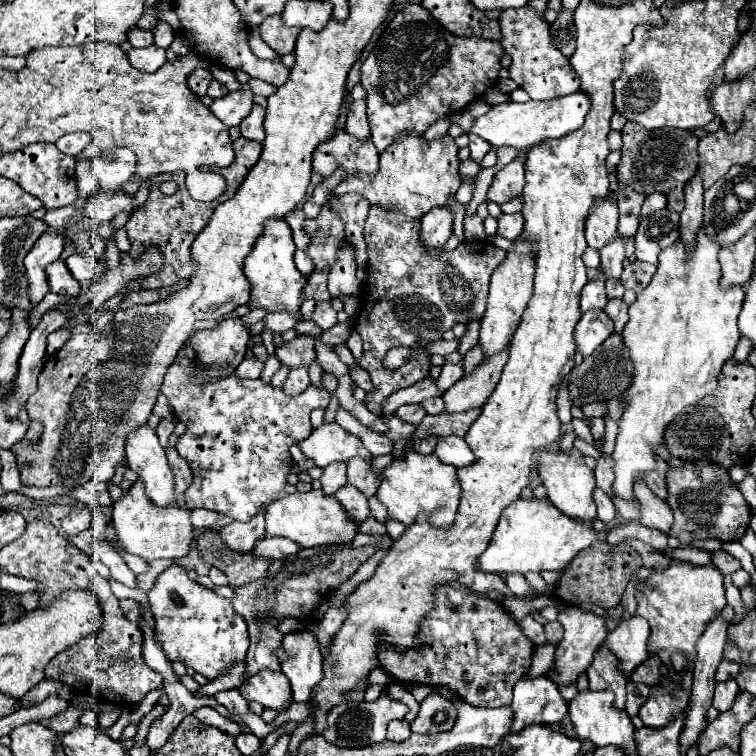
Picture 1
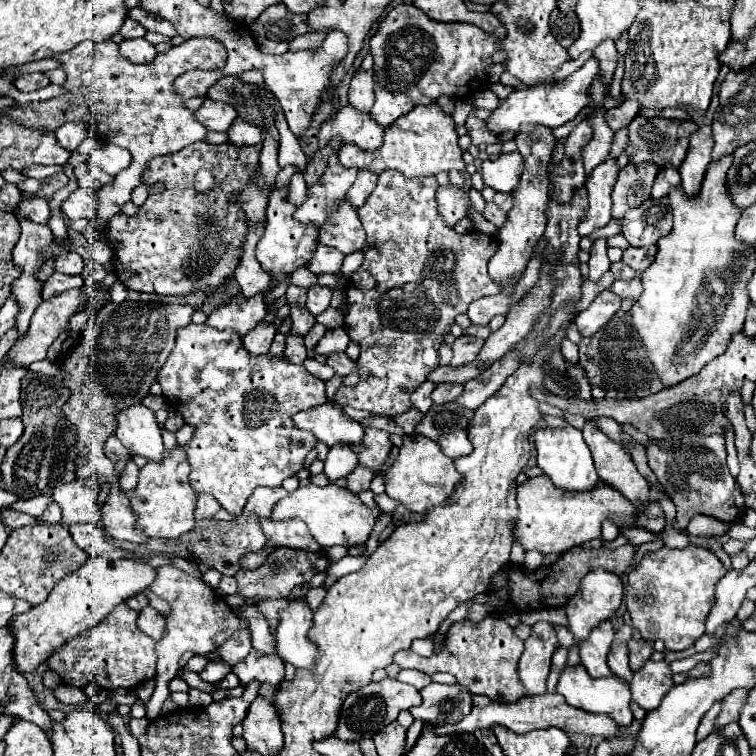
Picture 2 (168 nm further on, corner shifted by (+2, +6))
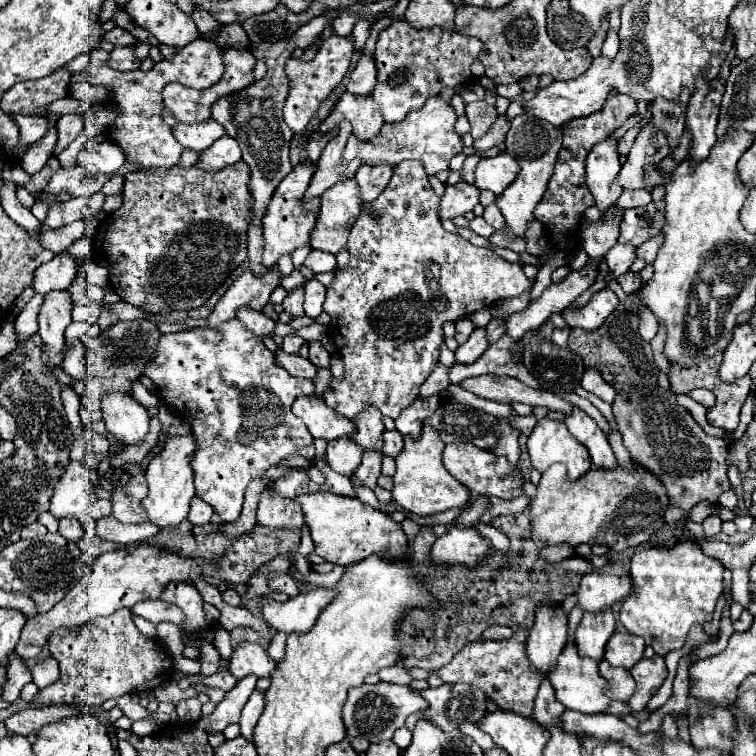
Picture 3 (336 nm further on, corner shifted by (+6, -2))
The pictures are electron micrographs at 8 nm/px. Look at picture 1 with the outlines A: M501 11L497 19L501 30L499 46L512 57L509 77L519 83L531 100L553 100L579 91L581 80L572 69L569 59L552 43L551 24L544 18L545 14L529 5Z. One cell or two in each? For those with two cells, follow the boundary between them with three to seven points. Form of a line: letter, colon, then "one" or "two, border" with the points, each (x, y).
A: one

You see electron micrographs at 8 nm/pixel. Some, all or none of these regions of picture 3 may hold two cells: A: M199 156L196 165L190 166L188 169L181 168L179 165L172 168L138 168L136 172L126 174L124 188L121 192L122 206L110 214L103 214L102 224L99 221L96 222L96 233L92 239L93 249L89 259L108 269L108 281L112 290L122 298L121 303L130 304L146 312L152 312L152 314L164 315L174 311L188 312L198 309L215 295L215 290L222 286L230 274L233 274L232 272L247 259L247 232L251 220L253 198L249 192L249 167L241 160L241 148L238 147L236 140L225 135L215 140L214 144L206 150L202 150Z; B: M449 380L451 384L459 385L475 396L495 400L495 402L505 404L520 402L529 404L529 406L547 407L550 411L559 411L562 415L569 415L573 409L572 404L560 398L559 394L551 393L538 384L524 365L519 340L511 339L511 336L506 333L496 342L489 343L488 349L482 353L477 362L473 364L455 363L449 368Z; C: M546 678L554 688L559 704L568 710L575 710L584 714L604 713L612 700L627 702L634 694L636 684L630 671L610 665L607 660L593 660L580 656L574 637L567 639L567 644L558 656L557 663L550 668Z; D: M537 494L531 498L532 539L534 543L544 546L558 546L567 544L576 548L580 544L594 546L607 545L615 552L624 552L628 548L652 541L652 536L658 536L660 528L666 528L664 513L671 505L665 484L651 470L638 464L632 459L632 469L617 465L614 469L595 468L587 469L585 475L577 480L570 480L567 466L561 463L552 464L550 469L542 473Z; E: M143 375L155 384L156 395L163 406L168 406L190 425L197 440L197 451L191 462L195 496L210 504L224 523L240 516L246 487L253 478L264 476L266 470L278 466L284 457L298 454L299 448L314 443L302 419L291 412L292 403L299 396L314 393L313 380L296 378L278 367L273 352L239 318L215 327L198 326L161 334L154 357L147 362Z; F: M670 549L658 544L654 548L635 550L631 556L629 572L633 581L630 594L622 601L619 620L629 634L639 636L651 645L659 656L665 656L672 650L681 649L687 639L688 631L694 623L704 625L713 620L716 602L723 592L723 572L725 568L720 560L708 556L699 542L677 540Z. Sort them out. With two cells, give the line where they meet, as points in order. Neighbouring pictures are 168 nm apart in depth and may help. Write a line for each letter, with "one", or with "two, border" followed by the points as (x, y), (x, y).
A: two, border (240, 160), (218, 171), (204, 171), (198, 168), (196, 164)
B: two, border (459, 384), (467, 377), (493, 373), (511, 376), (529, 387), (545, 390)
C: two, border (599, 661), (598, 673), (608, 684), (604, 691), (610, 701)
D: one
E: one
F: one

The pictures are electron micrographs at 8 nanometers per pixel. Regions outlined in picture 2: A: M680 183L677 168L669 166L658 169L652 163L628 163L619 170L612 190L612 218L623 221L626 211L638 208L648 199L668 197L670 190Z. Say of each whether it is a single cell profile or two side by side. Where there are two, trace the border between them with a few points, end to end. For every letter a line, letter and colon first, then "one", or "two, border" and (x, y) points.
A: two, border (659, 169), (651, 185), (650, 198)

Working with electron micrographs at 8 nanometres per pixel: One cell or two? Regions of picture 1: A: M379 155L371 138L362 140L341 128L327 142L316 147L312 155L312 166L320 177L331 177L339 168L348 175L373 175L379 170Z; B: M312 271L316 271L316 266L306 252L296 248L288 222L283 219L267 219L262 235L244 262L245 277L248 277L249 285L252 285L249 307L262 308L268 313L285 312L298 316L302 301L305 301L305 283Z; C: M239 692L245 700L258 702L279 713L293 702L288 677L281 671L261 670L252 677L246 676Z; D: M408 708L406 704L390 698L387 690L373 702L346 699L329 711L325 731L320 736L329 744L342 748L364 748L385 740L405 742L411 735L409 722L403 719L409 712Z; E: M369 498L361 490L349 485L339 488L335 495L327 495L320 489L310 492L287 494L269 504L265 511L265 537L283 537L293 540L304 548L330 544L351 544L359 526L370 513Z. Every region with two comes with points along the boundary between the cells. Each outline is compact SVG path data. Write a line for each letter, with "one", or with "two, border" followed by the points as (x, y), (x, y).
A: one
B: two, border (297, 249), (293, 256), (294, 265), (306, 277)
C: one
D: two, border (402, 719), (393, 719), (386, 725), (385, 739)
E: two, border (335, 495), (335, 498), (357, 525)

